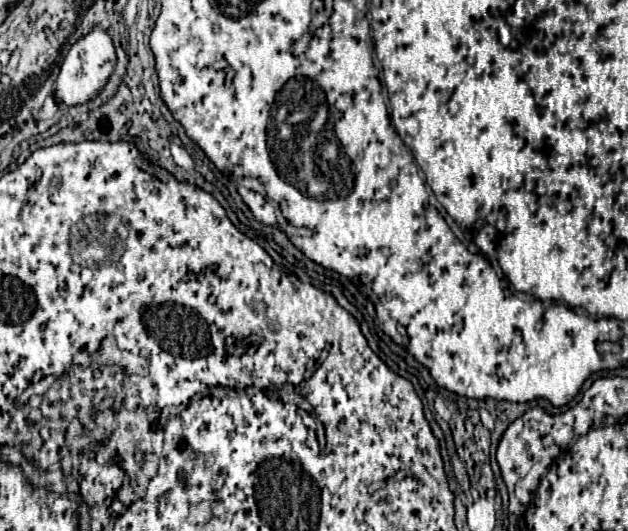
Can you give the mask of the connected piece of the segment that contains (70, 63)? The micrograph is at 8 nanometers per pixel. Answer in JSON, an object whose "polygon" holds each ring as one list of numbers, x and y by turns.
{"polygon":[[94,28,88,36,80,38,70,52,66,54,62,68,60,68,60,76,56,80,56,98,60,104,66,106,76,106,76,104,84,104,90,98,94,98,102,86,106,84,106,80,110,78,110,74,114,72,116,66,116,52,114,52,114,44,112,38,108,36,108,32]]}

